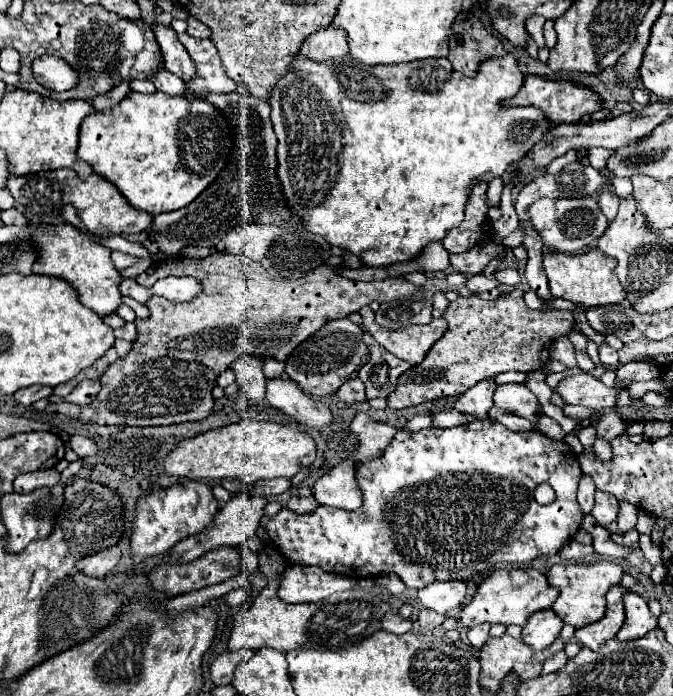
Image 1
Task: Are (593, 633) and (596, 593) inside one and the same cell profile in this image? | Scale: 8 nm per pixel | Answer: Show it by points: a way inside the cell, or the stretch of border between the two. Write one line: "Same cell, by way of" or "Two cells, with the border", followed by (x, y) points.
Two cells, with the border (576, 629), (593, 624), (604, 617), (607, 608), (606, 596), (608, 590), (612, 586), (620, 584)

